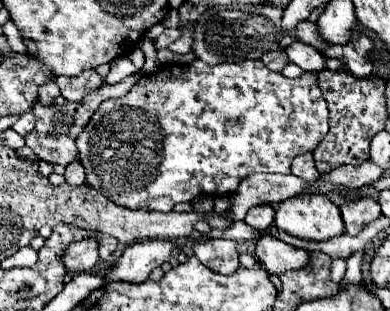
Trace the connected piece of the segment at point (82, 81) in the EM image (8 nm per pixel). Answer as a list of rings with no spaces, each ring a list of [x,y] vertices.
[[[84,70],[82,74],[68,78],[68,76],[56,76],[54,82],[60,86],[60,94],[70,102],[80,102],[88,92],[94,92],[94,88],[100,88],[104,84],[104,78],[96,70]]]

